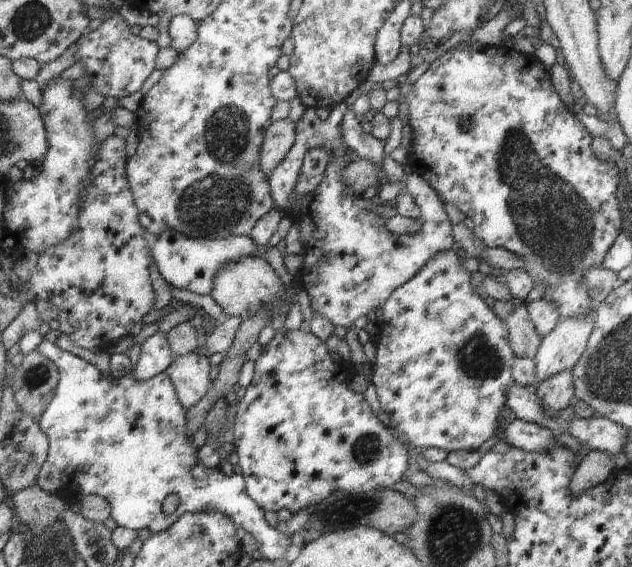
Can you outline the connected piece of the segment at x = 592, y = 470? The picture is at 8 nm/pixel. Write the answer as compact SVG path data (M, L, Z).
M589 451L573 469L568 484L570 497L579 496L581 500L585 491L604 483L614 470L613 457L601 451Z

